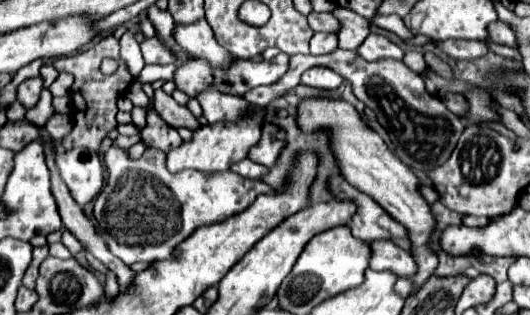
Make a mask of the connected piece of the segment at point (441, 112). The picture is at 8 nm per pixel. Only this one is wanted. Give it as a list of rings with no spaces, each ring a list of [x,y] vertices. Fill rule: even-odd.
[[[337,48],[335,52],[323,56],[311,56],[311,54],[293,56],[289,60],[289,70],[285,78],[281,78],[281,82],[275,82],[271,86],[257,86],[249,90],[245,94],[247,102],[263,108],[271,104],[273,98],[295,88],[295,62],[297,62],[297,84],[301,74],[311,66],[327,66],[337,74],[341,74],[345,80],[349,80],[353,86],[353,94],[377,114],[379,124],[387,130],[395,154],[401,158],[401,162],[405,162],[415,170],[427,172],[445,164],[463,132],[463,122],[439,98],[431,96],[425,90],[423,78],[413,70],[409,70],[401,60],[383,58],[377,62],[367,62],[355,50],[343,50],[343,48]]]

